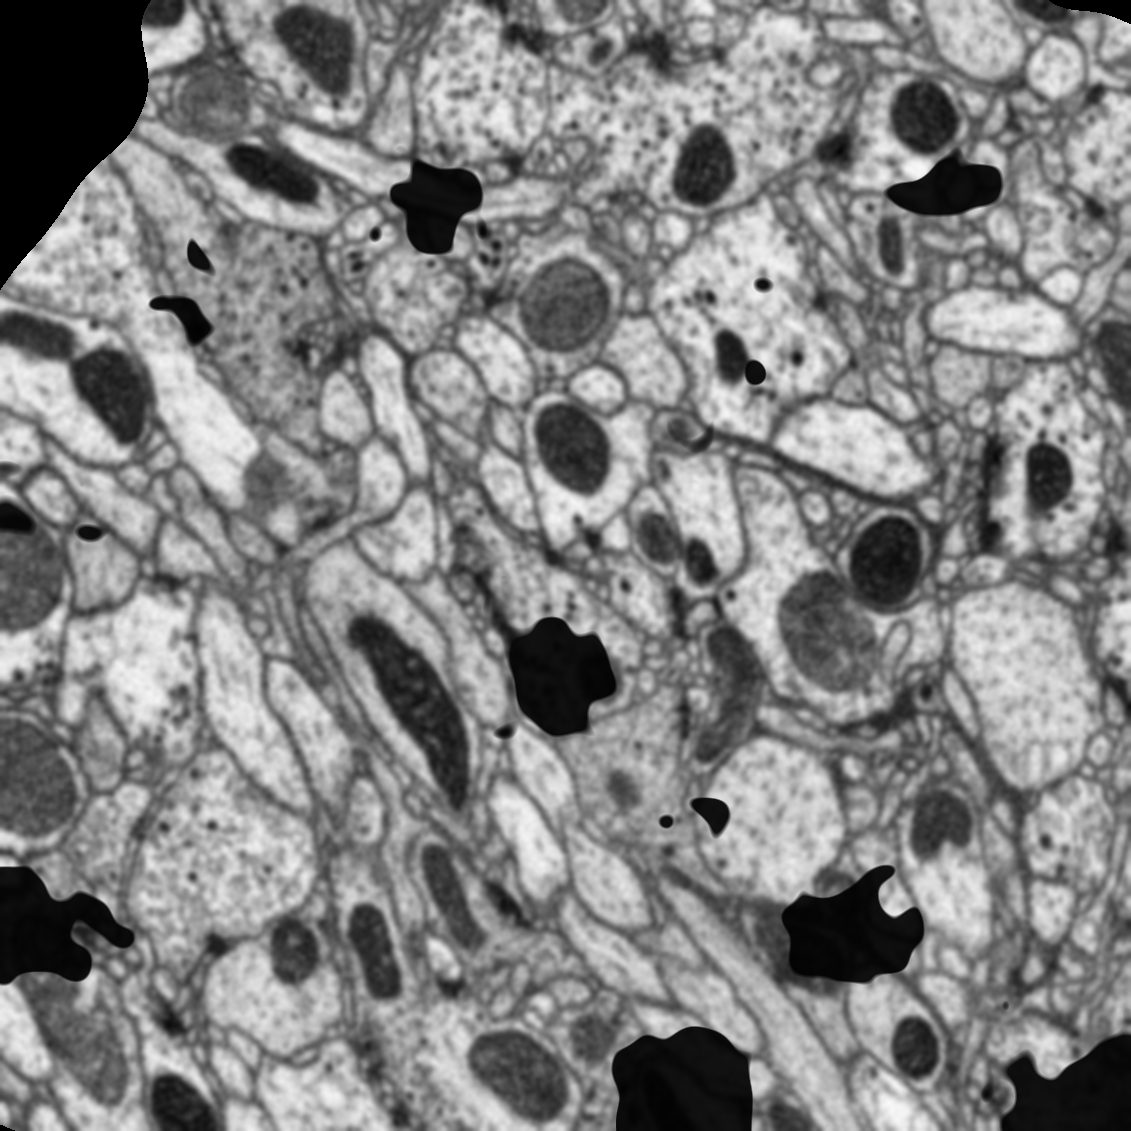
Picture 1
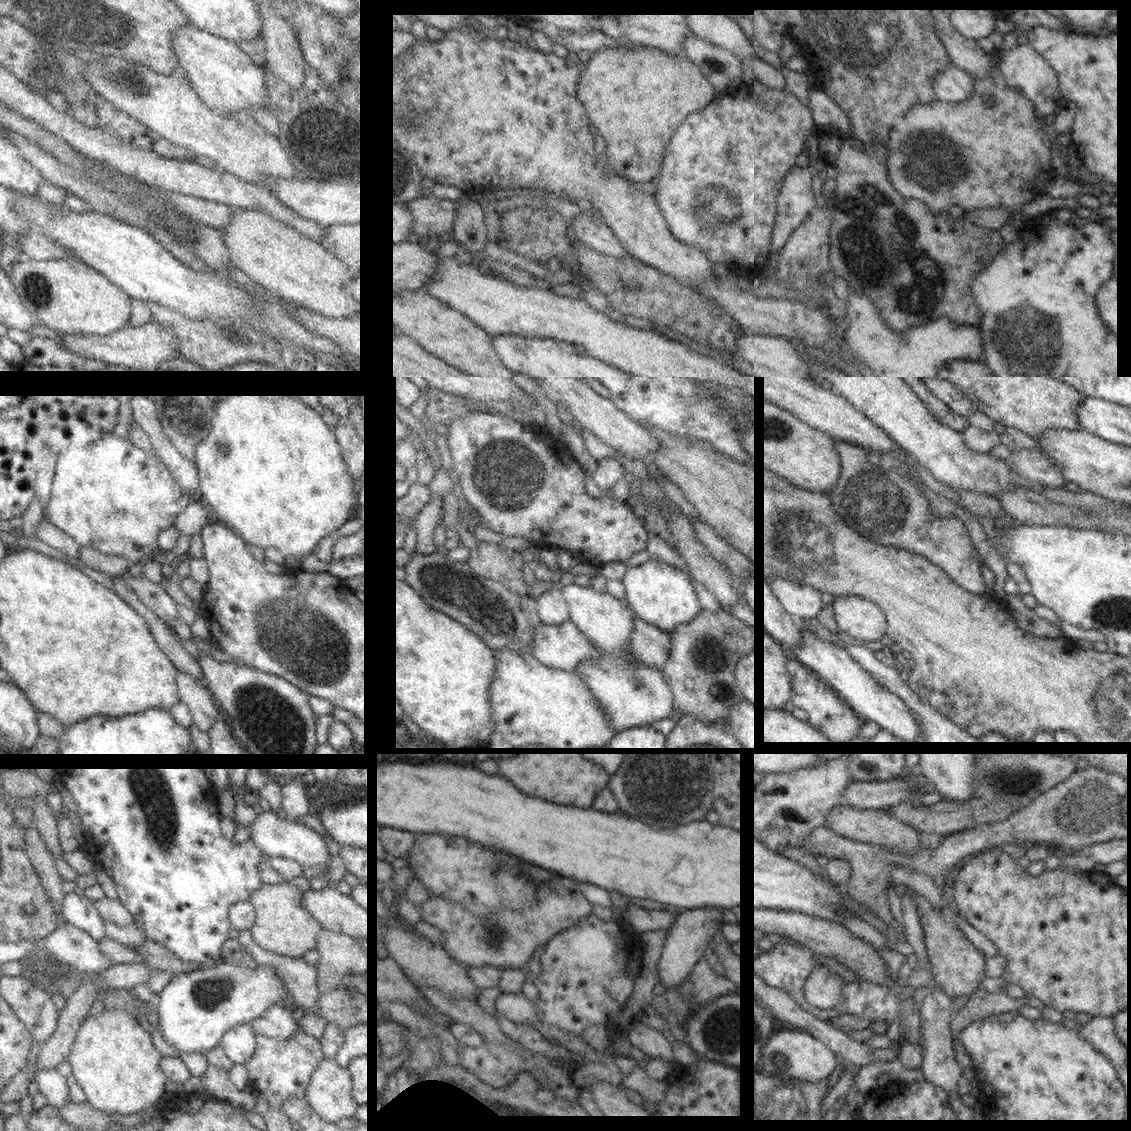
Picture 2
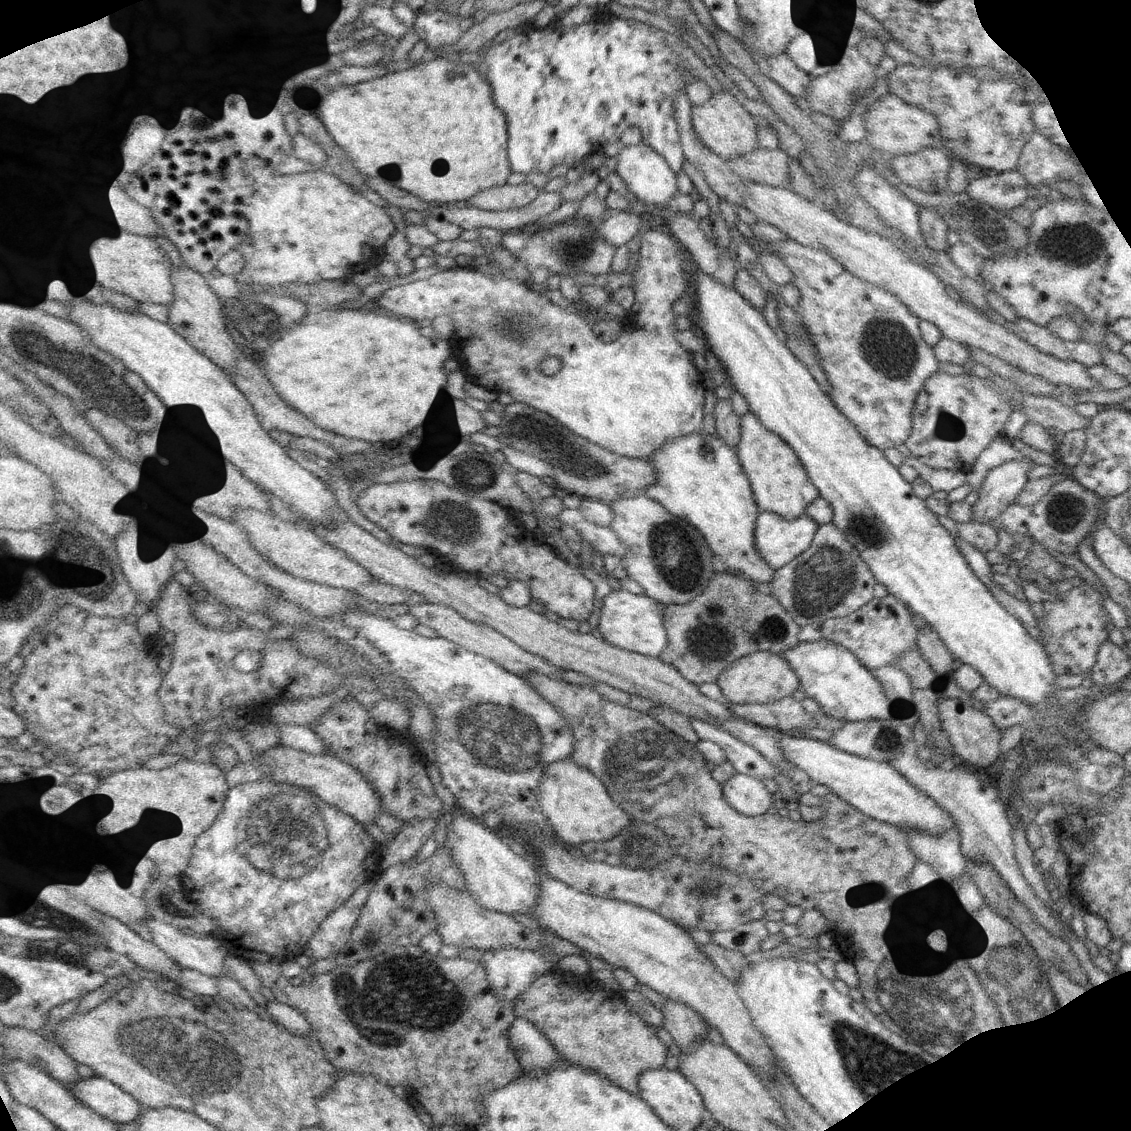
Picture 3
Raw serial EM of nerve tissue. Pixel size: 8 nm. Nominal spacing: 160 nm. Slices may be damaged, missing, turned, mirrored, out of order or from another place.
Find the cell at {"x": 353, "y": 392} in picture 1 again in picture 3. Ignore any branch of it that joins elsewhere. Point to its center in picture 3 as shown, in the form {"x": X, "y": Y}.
{"x": 748, "y": 796}

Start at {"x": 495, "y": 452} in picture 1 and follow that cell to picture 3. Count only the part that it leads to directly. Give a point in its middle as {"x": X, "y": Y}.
{"x": 634, "y": 624}

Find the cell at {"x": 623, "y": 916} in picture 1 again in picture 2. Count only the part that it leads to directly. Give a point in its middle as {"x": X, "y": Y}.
{"x": 445, "y": 333}

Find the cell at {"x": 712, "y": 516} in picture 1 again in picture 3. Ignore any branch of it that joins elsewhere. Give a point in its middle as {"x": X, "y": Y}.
{"x": 702, "y": 480}

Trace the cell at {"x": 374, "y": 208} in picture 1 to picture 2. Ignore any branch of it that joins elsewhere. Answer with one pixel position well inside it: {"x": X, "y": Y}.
{"x": 875, "y": 760}

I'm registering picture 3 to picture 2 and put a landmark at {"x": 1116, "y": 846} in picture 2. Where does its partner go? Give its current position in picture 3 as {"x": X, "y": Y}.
{"x": 1049, "y": 930}

